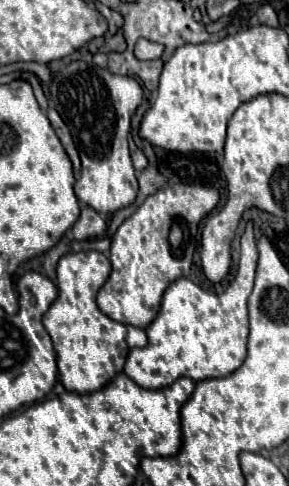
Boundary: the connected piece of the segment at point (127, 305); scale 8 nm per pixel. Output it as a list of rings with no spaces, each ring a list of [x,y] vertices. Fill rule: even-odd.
[[[173,185],[149,195],[145,203],[123,221],[111,239],[113,271],[97,293],[99,309],[113,321],[147,329],[161,307],[161,293],[169,281],[187,277],[197,245],[199,221],[219,203],[219,191],[201,185]]]

